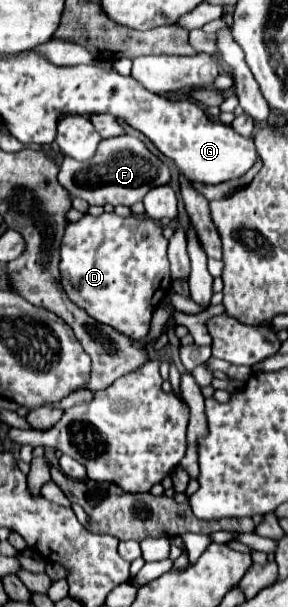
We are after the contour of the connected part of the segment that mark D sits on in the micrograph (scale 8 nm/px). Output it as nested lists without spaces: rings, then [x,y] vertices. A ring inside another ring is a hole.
[[[83,214],[81,220],[69,222],[65,226],[65,236],[61,240],[61,284],[69,300],[83,308],[91,318],[101,324],[115,328],[117,332],[139,340],[149,332],[149,320],[153,310],[159,306],[157,300],[163,300],[169,294],[169,260],[167,260],[167,240],[159,222],[143,216],[121,218],[117,214],[89,216]]]

